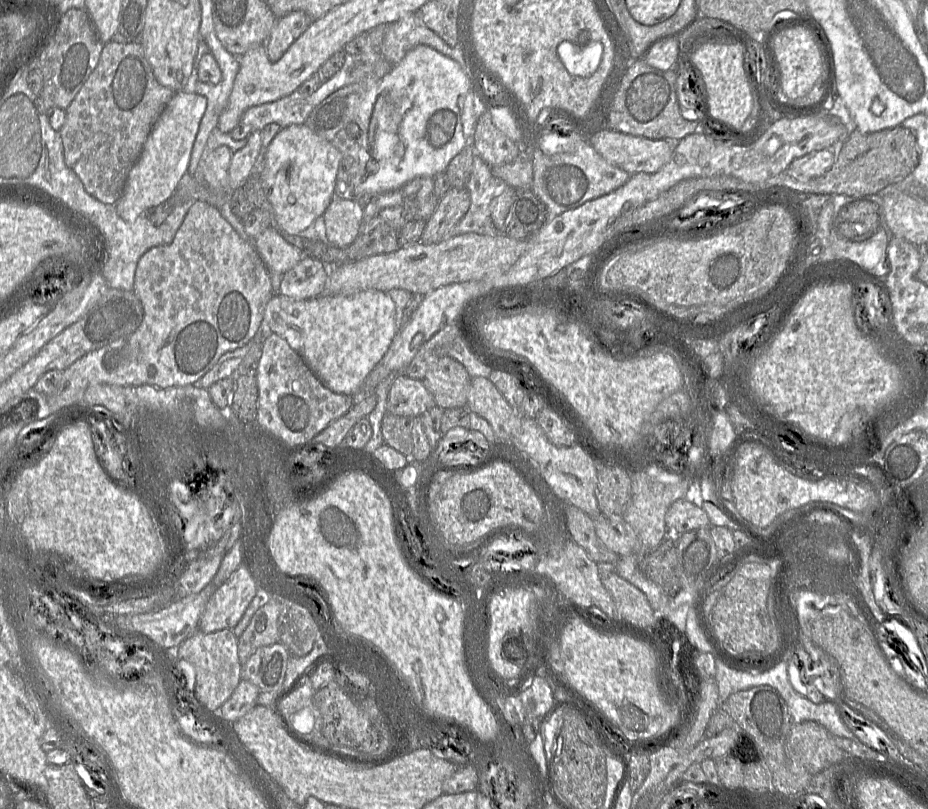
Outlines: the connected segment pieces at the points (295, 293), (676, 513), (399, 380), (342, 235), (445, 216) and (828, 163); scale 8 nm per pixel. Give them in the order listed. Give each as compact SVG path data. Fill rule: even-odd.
M304 256L293 268L283 274L279 292L282 296L294 299L310 299L323 294L326 286L329 268L313 257Z
M685 499L671 504L665 516L665 523L669 534L683 534L702 527L712 527L707 513Z
M400 373L390 387L386 412L415 418L420 417L435 405L432 394L425 388L421 380L415 380Z
M333 198L322 215L324 240L337 248L350 246L361 232L362 200Z
M451 188L439 199L433 215L425 221L420 242L434 244L448 236L450 230L464 217L470 207L468 191Z
M836 148L810 152L795 159L786 172L800 181L808 181L825 174L836 161Z

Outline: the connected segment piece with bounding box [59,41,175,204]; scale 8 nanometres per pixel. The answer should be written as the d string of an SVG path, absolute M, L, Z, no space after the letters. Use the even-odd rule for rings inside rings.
M139 41L104 44L96 68L65 110L65 122L59 131L65 164L75 172L87 193L104 204L117 202L155 121L174 94L172 89L161 85L155 78Z

